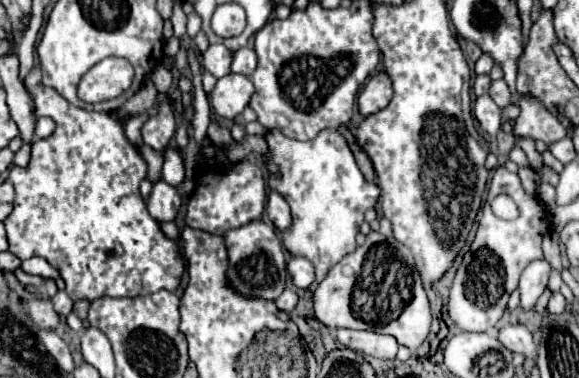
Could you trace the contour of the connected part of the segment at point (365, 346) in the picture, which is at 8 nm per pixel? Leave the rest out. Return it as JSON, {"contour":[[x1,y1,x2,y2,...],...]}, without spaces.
{"contour":[[338,329,336,341,346,349,352,349,376,359,394,359,398,351,398,343,392,335,378,335,372,331]]}

